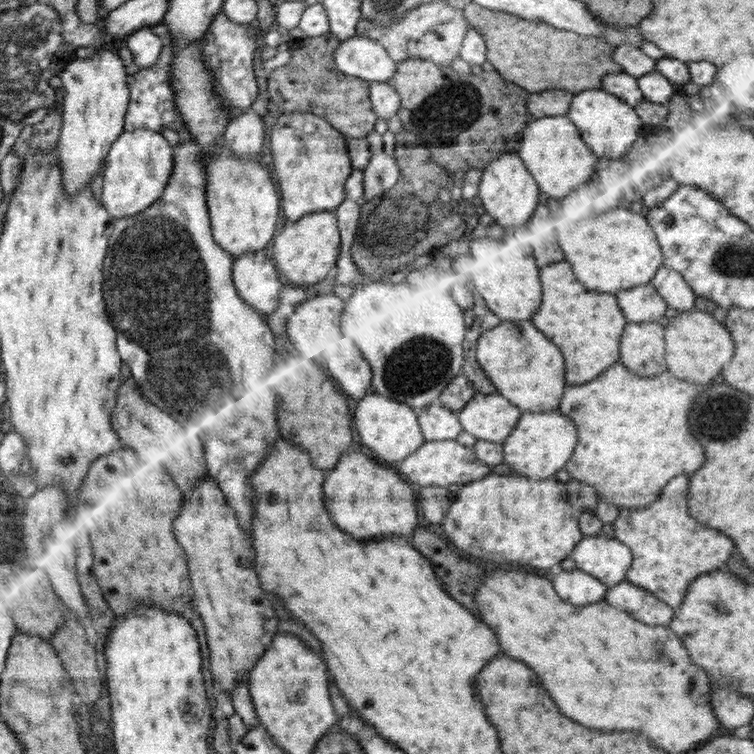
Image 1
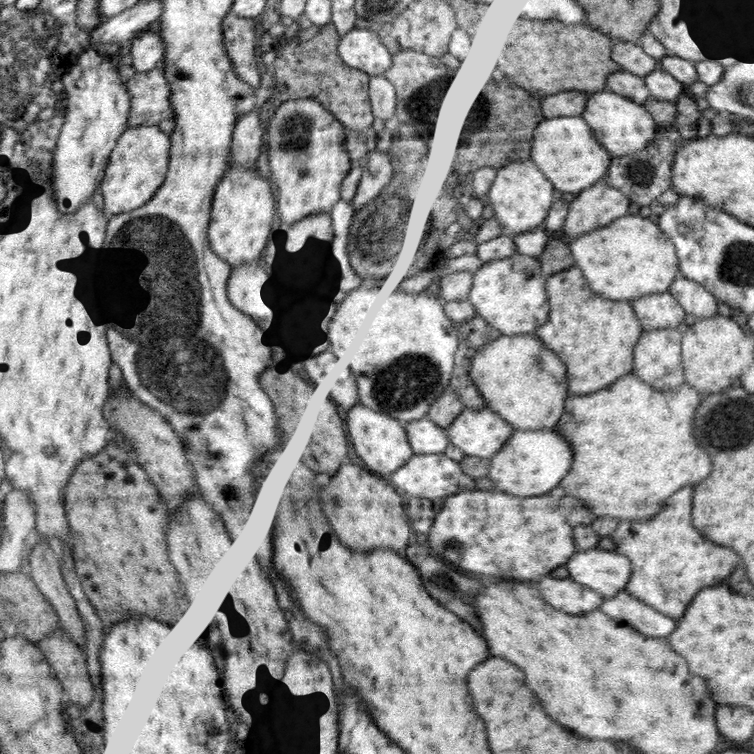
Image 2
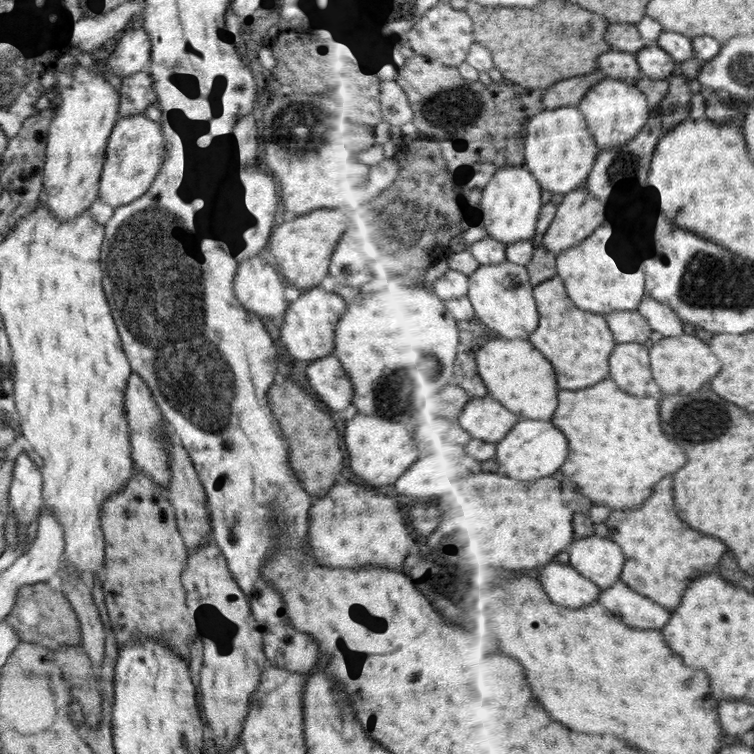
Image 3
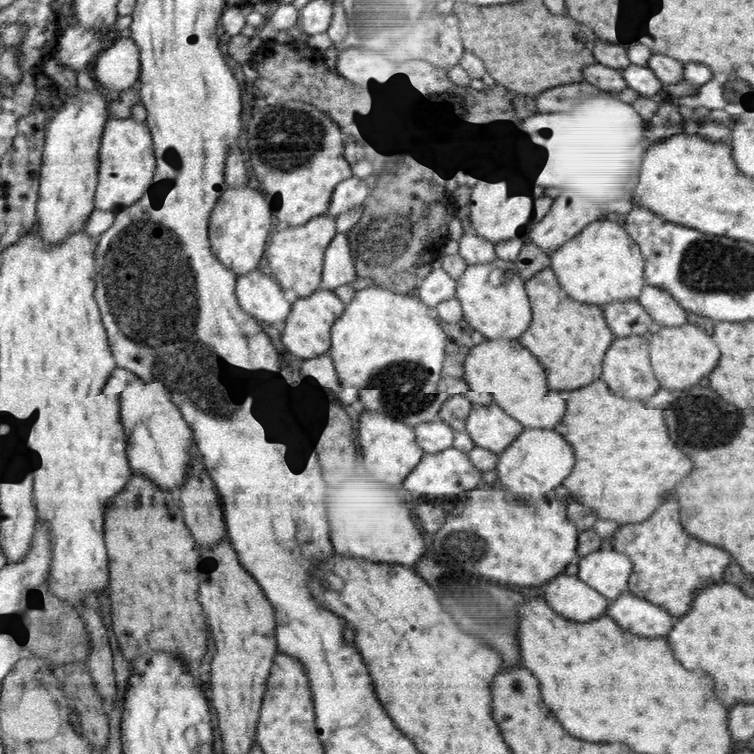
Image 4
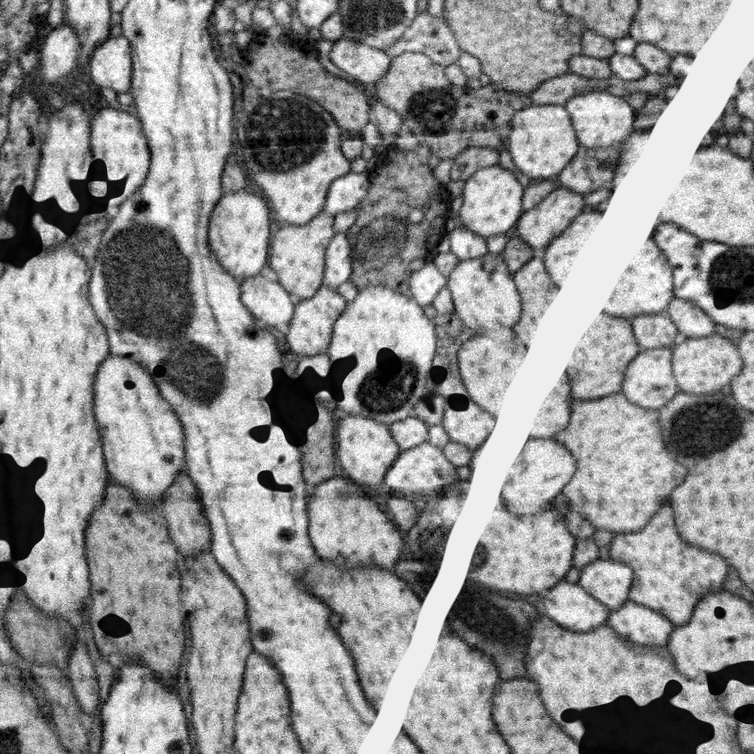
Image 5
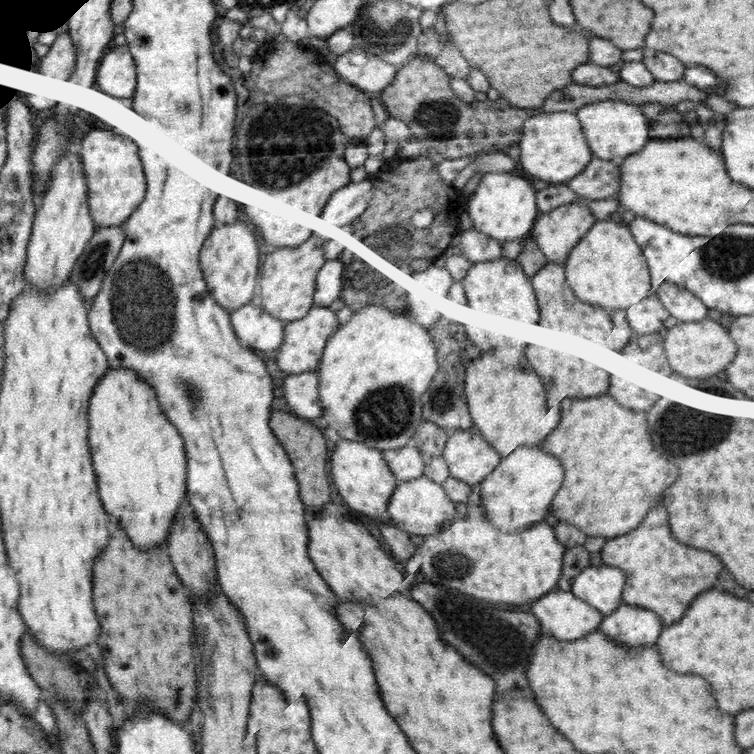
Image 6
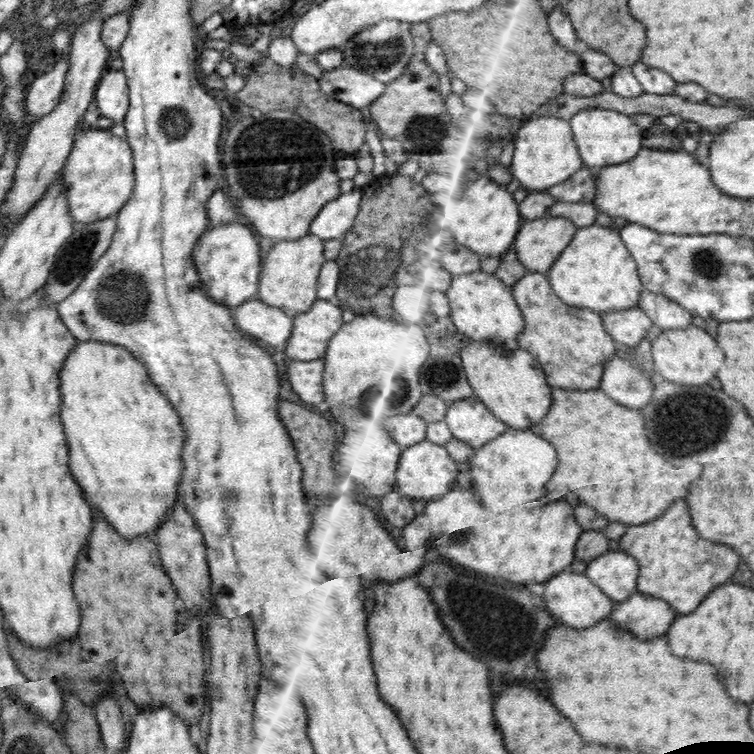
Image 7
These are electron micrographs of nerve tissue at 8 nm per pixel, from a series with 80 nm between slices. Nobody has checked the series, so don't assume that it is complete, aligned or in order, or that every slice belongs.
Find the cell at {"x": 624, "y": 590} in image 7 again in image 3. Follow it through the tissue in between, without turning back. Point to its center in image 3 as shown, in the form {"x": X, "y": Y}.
{"x": 599, "y": 559}

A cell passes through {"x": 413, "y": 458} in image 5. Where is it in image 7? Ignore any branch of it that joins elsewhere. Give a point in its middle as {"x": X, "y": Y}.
{"x": 426, "y": 472}

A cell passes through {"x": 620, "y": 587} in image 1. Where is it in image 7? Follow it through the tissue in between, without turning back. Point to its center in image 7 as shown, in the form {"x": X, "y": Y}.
{"x": 648, "y": 618}

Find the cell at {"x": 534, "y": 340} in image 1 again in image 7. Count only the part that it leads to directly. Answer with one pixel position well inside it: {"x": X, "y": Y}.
{"x": 512, "y": 389}

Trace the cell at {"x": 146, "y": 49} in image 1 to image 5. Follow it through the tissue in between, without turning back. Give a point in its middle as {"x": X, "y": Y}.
{"x": 113, "y": 67}

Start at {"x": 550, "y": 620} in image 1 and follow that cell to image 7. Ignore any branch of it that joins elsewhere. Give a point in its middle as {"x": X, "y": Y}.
{"x": 630, "y": 694}

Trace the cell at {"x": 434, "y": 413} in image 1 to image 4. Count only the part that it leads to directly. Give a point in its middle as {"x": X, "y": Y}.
{"x": 435, "y": 436}

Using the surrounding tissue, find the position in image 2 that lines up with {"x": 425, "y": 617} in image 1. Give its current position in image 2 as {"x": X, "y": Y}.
{"x": 418, "y": 619}

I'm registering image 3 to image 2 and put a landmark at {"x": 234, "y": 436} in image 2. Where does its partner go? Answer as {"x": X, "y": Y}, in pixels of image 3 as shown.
{"x": 239, "y": 458}

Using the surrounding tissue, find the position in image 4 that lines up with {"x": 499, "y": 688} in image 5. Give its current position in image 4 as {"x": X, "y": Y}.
{"x": 499, "y": 683}

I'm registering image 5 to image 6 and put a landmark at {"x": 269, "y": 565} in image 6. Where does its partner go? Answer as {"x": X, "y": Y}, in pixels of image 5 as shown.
{"x": 267, "y": 548}

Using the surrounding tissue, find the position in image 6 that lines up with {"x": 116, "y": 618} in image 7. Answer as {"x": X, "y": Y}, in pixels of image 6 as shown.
{"x": 134, "y": 634}

